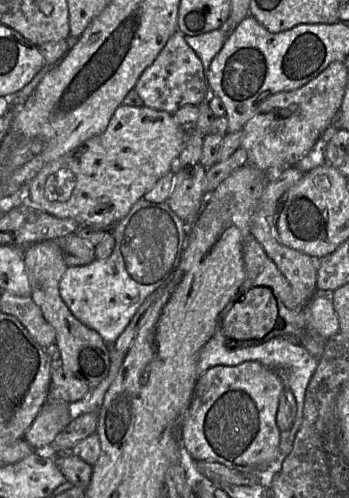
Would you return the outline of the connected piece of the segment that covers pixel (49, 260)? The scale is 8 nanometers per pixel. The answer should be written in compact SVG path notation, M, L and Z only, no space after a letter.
M55 240L33 243L23 250L23 260L31 287L31 297L41 309L44 318L55 329L55 344L60 351L62 366L90 388L97 387L109 372L109 346L97 331L87 327L74 316L60 295L59 283L68 269L61 247Z

